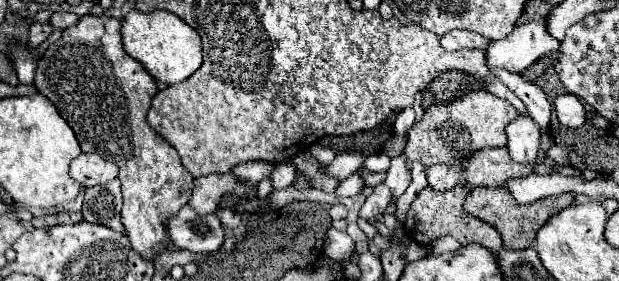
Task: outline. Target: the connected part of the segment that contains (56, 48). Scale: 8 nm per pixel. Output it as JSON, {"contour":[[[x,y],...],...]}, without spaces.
{"contour":[[[82,16],[78,24],[62,32],[62,38],[58,42],[46,48],[46,52],[38,60],[34,84],[36,88],[40,88],[40,94],[44,94],[58,108],[62,118],[70,124],[82,146],[82,152],[96,152],[118,164],[118,178],[122,182],[124,196],[122,224],[126,228],[126,236],[134,252],[138,252],[144,260],[154,262],[154,256],[166,252],[170,244],[166,222],[176,216],[176,212],[188,202],[194,178],[182,166],[178,152],[168,146],[168,142],[146,124],[146,112],[150,108],[150,100],[158,92],[158,86],[152,76],[148,76],[144,66],[140,66],[136,60],[132,60],[132,56],[124,52],[120,28],[122,22],[112,16]]]}

